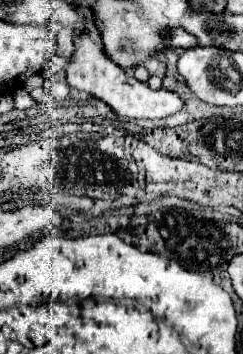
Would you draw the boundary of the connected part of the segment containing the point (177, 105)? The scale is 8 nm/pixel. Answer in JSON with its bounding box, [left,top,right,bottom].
[66,35,184,119]

